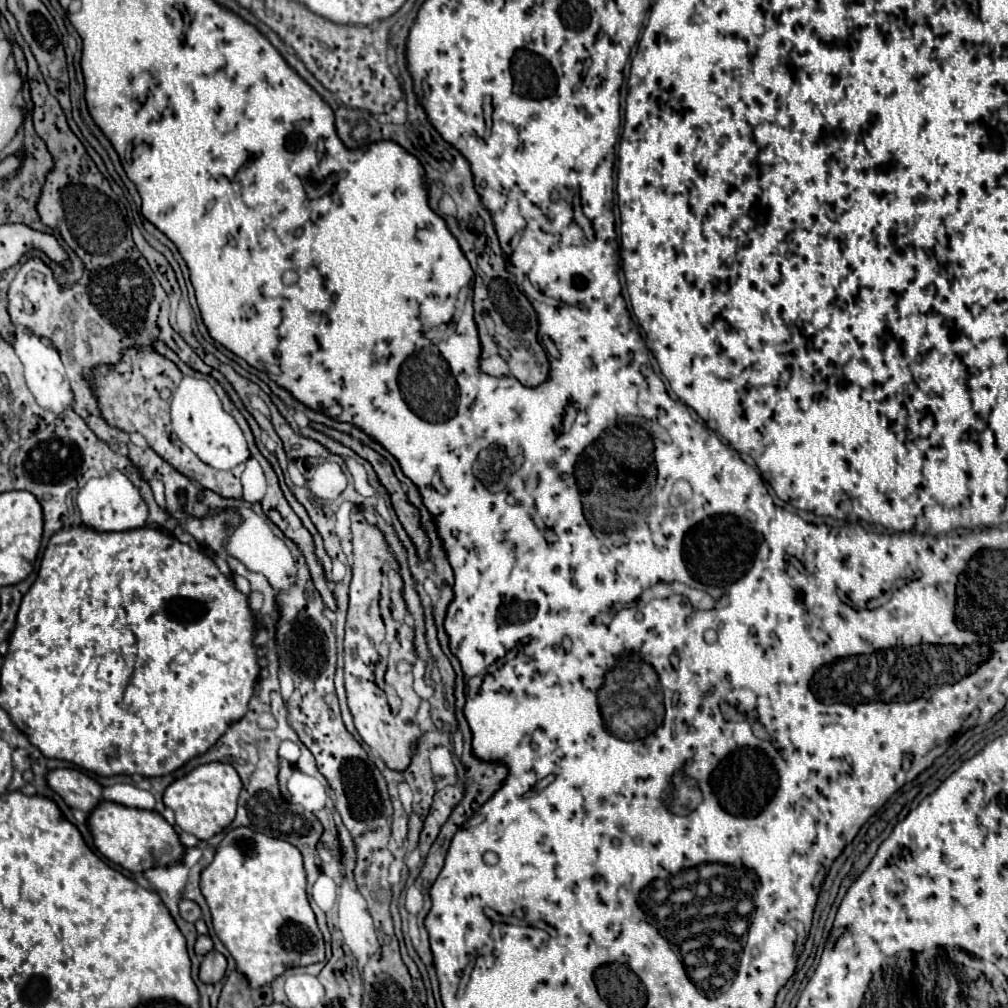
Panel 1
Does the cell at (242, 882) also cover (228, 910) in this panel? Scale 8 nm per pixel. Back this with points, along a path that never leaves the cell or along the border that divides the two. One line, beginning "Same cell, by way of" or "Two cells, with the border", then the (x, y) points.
Same cell, by way of (227, 907)

